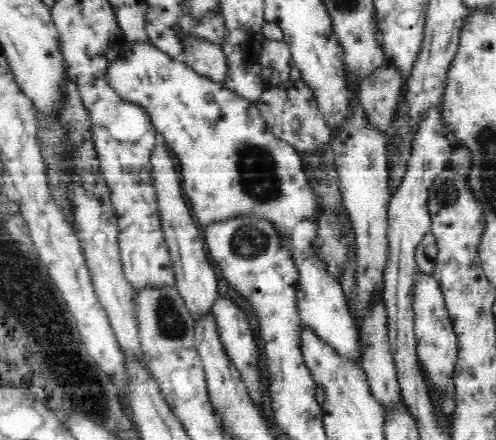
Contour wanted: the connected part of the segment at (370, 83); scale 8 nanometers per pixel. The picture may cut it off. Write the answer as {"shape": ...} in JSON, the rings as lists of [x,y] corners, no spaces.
{"shape":[[[390,62],[364,77],[363,81],[358,89],[359,105],[367,118],[367,124],[385,134],[396,114],[405,81]]]}

